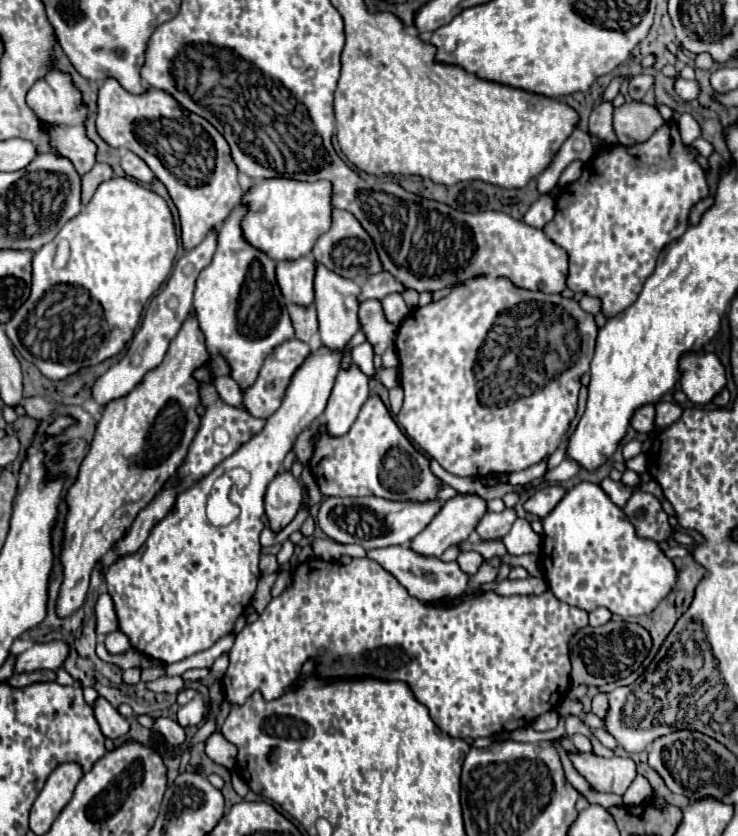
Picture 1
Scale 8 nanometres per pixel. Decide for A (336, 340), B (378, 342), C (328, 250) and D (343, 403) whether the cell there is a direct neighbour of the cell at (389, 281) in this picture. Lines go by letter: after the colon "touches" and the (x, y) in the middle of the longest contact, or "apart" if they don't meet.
A: touches (360, 292)
B: touches (370, 298)
C: touches (372, 275)
D: apart

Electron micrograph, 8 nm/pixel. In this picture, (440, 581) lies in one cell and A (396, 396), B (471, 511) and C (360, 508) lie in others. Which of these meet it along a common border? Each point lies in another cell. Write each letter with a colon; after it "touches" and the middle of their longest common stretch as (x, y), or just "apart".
A: apart
B: touches (422, 553)
C: touches (387, 546)

